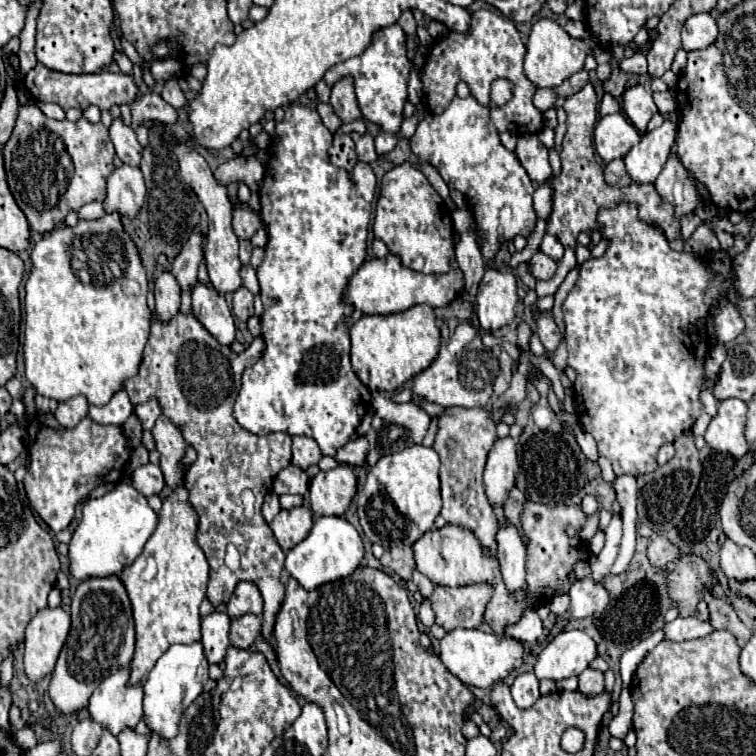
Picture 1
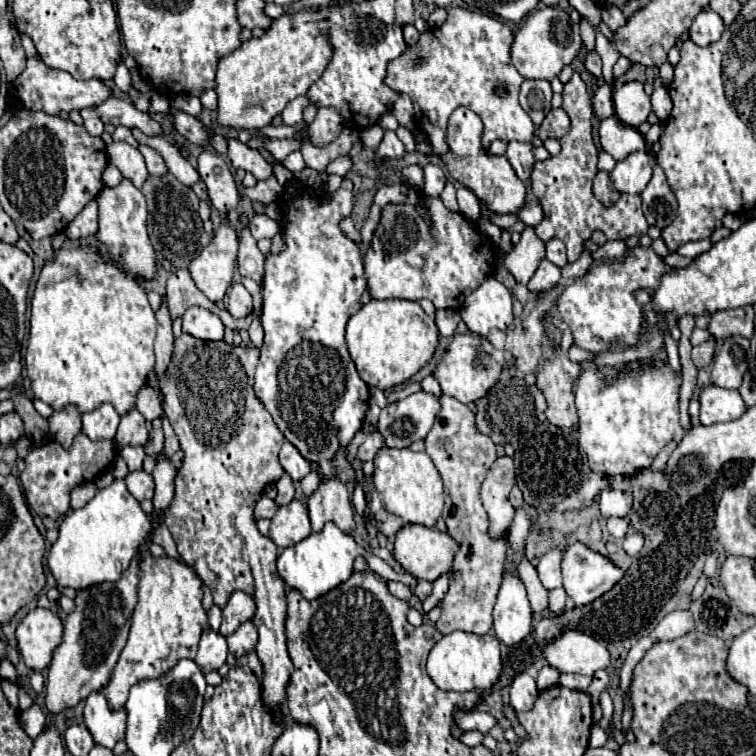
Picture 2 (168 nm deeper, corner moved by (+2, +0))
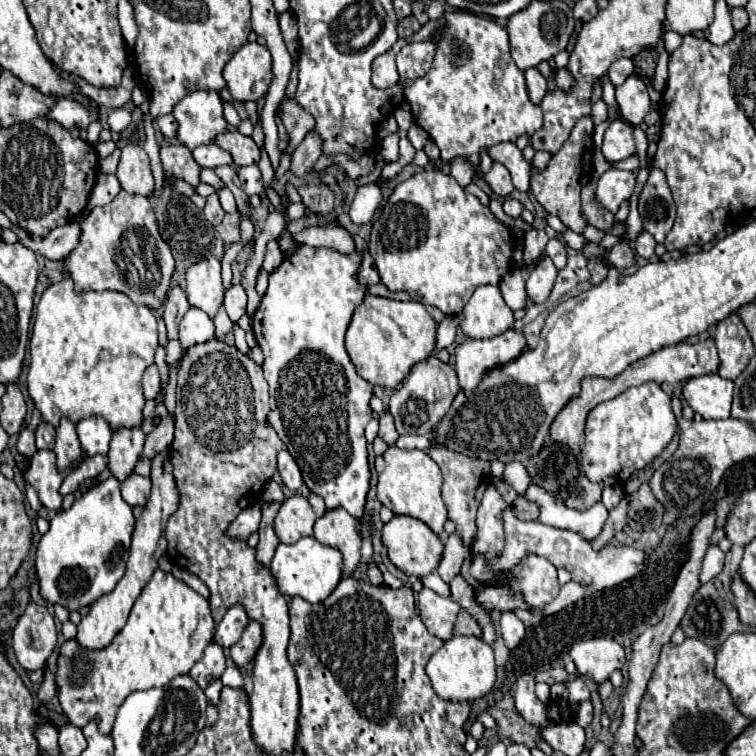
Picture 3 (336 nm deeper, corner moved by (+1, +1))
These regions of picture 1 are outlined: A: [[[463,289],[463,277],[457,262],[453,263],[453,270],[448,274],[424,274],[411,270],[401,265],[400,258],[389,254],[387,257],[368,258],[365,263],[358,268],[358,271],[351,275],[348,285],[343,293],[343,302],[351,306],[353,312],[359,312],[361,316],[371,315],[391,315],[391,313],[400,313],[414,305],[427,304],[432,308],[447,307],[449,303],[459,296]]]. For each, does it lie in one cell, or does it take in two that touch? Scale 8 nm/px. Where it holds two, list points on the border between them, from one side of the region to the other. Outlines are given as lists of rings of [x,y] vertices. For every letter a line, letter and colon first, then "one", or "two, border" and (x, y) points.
A: one

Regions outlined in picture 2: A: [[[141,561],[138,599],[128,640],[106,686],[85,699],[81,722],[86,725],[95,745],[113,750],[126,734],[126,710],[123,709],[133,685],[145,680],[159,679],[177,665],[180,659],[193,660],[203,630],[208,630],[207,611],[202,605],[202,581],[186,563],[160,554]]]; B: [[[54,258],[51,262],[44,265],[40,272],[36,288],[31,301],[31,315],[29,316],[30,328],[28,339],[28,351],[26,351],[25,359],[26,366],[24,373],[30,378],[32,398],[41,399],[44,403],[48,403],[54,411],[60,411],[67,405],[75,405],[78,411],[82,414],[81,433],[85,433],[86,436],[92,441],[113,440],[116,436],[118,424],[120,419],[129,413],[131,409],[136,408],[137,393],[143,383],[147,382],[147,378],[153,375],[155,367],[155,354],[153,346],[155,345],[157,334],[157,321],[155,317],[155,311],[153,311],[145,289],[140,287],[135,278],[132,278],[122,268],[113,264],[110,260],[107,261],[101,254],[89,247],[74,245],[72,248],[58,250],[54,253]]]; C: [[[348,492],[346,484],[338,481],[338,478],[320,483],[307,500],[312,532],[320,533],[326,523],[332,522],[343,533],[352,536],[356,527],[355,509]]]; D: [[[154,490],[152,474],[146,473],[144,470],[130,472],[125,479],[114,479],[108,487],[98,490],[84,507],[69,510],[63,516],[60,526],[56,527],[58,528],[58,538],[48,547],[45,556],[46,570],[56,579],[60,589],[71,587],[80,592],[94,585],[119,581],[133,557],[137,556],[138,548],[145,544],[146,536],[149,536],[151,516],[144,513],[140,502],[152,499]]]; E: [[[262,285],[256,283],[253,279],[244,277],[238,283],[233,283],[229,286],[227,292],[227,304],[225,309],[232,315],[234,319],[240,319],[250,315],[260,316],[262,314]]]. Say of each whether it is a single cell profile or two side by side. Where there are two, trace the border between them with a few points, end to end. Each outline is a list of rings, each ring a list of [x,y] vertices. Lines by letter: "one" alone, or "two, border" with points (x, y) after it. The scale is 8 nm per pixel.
A: two, border (98, 692), (103, 696), (111, 709), (122, 708)
B: two, border (82, 414), (107, 402), (113, 407), (120, 418)
C: one
D: two, border (125, 479), (127, 490), (139, 502)
E: two, border (241, 282), (252, 298), (251, 309), (253, 311)

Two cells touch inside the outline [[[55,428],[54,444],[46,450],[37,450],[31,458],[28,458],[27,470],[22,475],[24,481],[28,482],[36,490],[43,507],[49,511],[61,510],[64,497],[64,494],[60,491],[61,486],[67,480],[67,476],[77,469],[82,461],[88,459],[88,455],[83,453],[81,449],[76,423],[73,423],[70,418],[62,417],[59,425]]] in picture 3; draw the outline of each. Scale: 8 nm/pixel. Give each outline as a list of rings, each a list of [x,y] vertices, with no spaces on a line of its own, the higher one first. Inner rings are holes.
[[[62,417],[57,425],[54,444],[50,446],[57,457],[57,467],[61,470],[67,469],[73,461],[78,461],[82,457],[83,451],[77,436],[76,423],[70,418]]]
[[[51,448],[37,450],[31,458],[28,458],[27,470],[22,476],[24,481],[36,490],[43,507],[49,511],[60,511],[64,497],[60,491],[61,486],[67,480],[67,476],[86,459],[88,455],[83,453],[78,461],[73,461],[67,469],[61,470],[57,467],[57,457]]]

